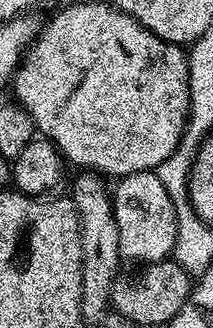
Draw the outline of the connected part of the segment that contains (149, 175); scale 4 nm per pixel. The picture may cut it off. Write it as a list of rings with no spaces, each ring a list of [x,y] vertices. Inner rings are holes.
[[[154,171],[129,173],[118,180],[111,195],[111,208],[117,221],[119,254],[124,260],[132,259],[142,265],[164,262],[175,250],[177,237],[177,213],[173,209],[173,197],[161,185],[161,177]]]

